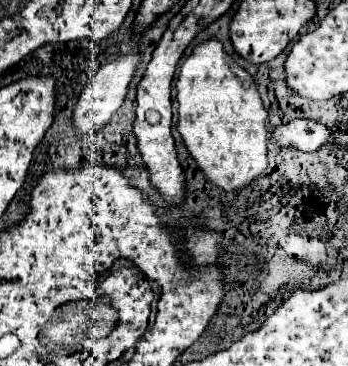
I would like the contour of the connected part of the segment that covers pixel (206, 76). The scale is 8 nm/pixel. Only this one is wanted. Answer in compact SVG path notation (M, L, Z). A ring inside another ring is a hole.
M215 39L195 47L177 77L177 131L205 179L223 191L249 187L267 169L267 111L251 75Z

